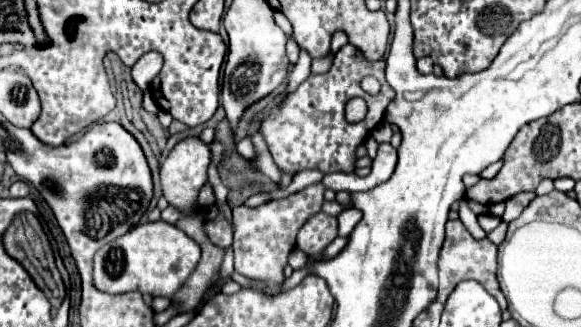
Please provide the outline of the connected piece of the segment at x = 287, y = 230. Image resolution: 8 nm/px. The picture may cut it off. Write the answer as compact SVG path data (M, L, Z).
M311 184L301 192L295 192L287 198L269 200L257 208L237 206L233 208L233 224L235 224L235 270L251 280L263 282L259 288L263 294L273 296L281 292L281 284L285 280L283 268L287 266L287 256L295 248L295 236L299 228L323 206L323 184Z

